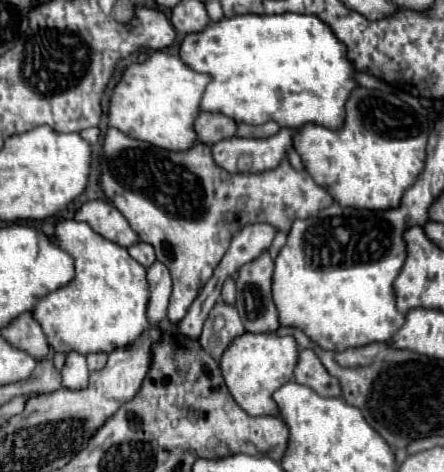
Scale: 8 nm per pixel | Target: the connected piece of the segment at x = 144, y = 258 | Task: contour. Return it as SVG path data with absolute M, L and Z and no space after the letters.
M135 243L135 245L131 245L129 247L129 255L137 263L141 263L145 269L149 269L151 263L155 263L155 251L153 251L153 247L149 243Z

